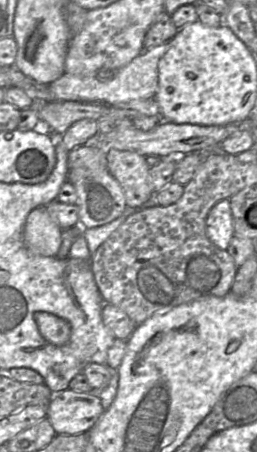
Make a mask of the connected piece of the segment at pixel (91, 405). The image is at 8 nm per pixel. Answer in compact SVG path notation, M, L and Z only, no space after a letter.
M66 389L54 393L48 404L47 418L58 435L87 433L104 410L96 391Z

